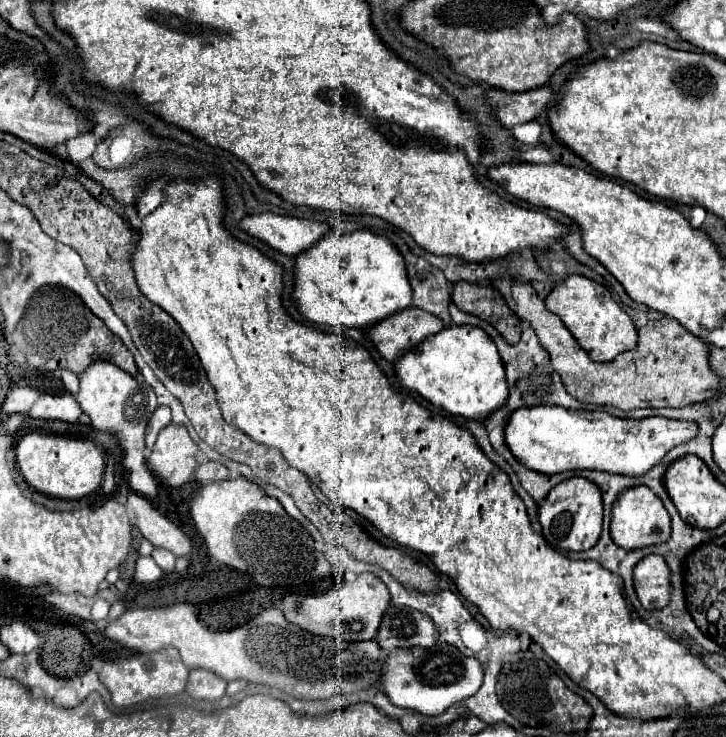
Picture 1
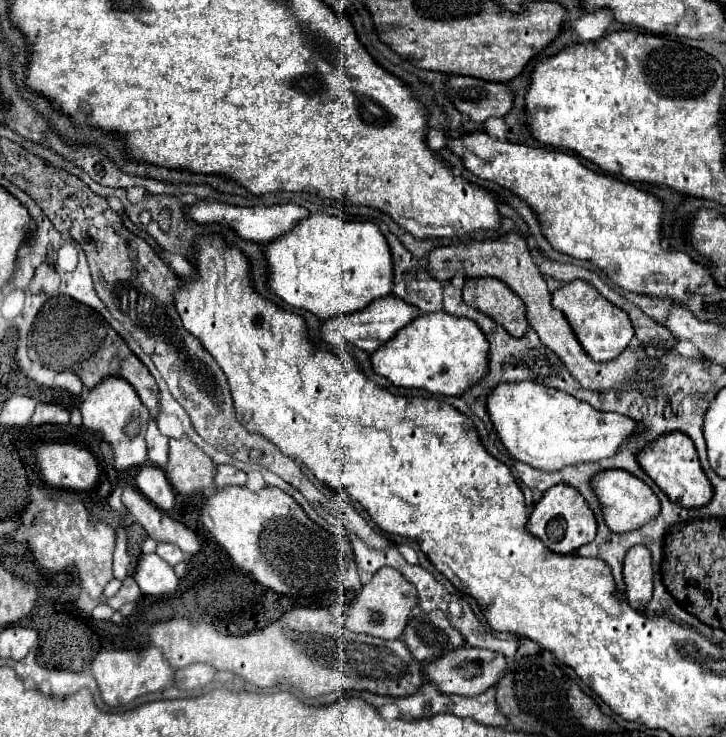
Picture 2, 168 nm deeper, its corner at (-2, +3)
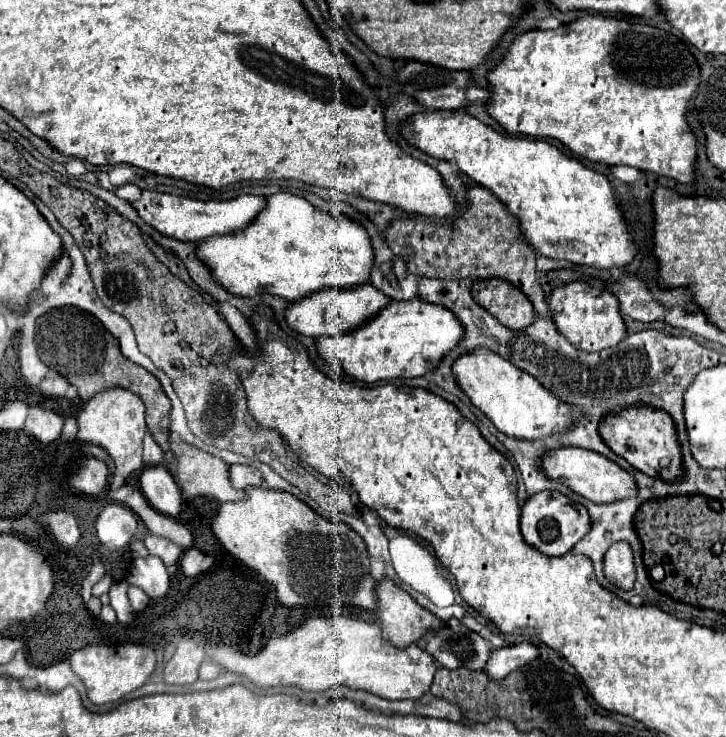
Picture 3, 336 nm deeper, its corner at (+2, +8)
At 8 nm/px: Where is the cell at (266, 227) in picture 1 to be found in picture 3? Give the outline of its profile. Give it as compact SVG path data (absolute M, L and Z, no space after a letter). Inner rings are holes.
M142 191L140 199L132 203L138 215L158 229L162 235L178 241L200 241L214 235L232 233L244 229L248 223L256 219L256 215L264 209L264 199L254 195L240 195L228 201L200 201L190 197L178 197L170 193L156 193L156 191Z

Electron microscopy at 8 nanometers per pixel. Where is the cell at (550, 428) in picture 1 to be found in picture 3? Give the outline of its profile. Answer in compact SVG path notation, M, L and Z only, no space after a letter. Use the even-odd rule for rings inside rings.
M476 347L472 353L458 357L452 363L452 375L458 387L470 397L472 405L476 405L496 425L496 429L508 437L536 441L572 427L576 417L580 417L580 409L558 401L528 373L486 347Z

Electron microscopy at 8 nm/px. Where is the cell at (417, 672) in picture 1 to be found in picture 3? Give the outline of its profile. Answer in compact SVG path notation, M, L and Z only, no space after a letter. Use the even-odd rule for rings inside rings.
M524 641L518 645L510 645L504 649L496 649L490 653L488 665L486 665L486 673L492 679L504 679L508 677L512 671L532 663L534 659L538 659L538 649L532 641Z

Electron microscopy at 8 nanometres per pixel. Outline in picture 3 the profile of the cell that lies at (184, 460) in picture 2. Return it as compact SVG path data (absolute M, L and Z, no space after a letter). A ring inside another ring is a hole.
M172 441L170 445L174 457L176 457L176 483L182 489L184 497L212 497L216 501L242 501L246 497L244 491L238 491L232 487L228 477L228 463L224 463L220 457L214 457L206 451L200 451L198 447L192 447L184 441Z

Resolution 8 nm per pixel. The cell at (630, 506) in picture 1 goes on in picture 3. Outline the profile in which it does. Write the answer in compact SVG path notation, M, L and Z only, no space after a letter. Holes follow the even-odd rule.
M560 447L554 451L546 451L542 455L540 471L548 479L570 487L574 493L590 499L592 503L610 503L616 499L632 497L636 493L636 481L628 471L624 471L614 461L604 459L600 453L592 453L592 451L580 449L580 447Z

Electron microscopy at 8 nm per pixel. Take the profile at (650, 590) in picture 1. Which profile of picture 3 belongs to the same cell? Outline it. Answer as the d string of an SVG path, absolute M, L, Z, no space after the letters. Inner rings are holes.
M618 541L604 553L604 575L618 589L632 589L636 571L632 561L632 549L626 541Z

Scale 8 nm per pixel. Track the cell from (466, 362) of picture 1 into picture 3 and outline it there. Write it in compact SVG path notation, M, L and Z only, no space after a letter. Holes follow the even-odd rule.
M390 301L364 329L346 333L346 337L318 337L318 355L331 367L339 366L345 375L366 383L378 383L398 377L422 377L436 369L446 355L462 339L462 323L442 305L416 301Z

